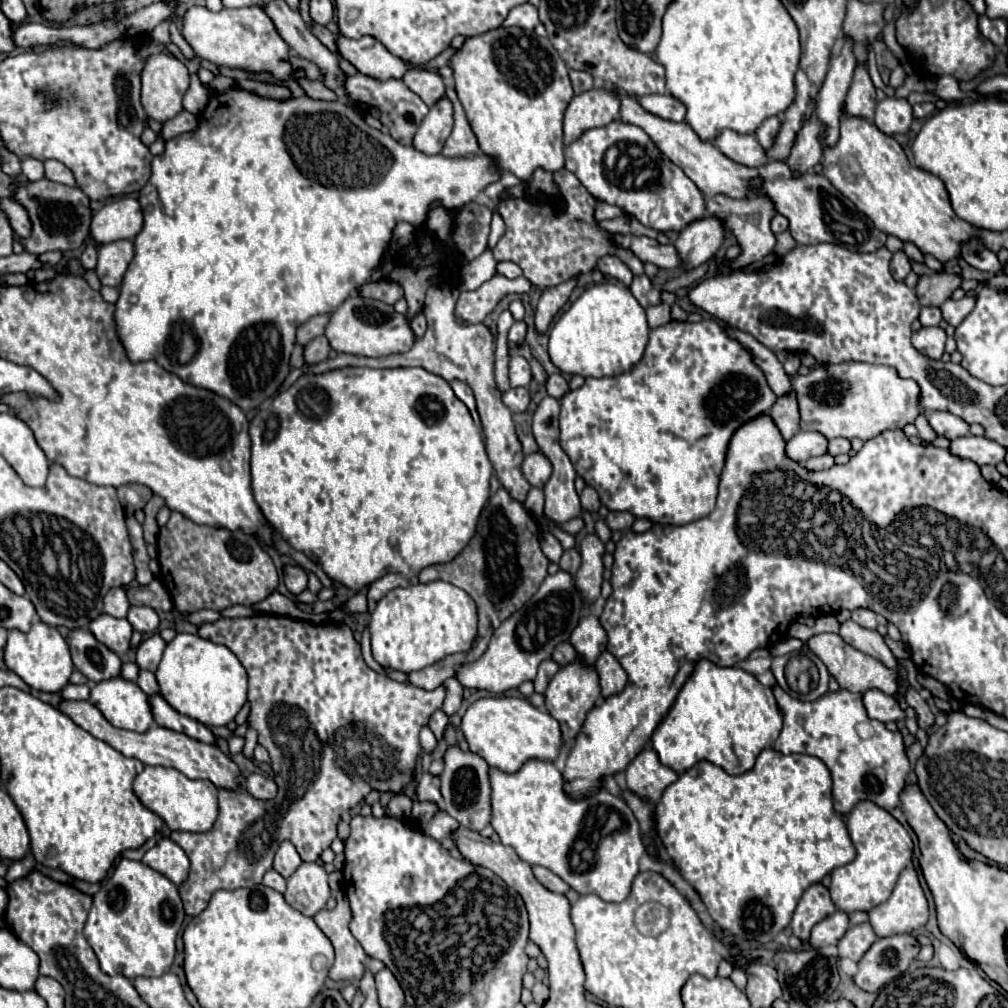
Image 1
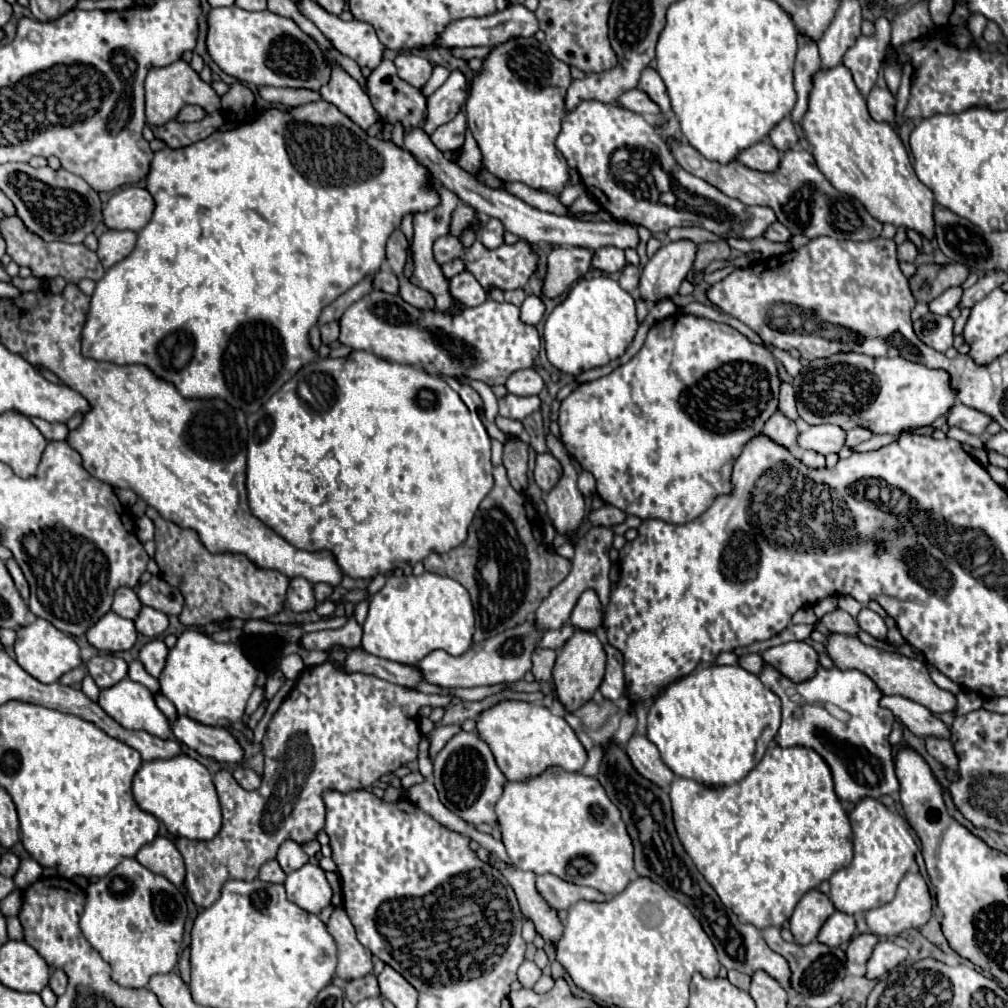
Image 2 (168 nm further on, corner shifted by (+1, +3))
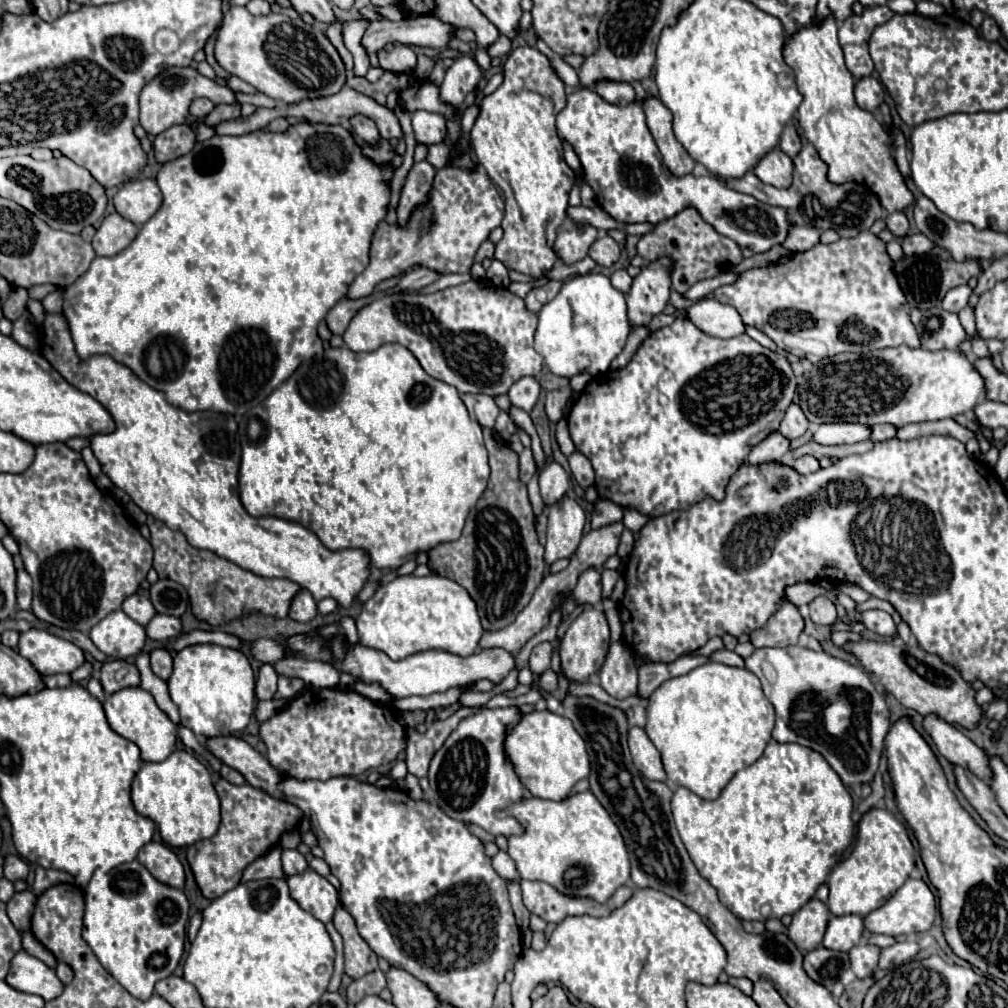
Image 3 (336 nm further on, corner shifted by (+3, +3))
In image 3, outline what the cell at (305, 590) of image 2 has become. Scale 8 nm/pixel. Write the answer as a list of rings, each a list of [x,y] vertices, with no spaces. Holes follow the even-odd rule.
[[[301,588],[299,594],[291,602],[289,618],[299,620],[299,622],[309,622],[315,614],[317,614],[317,602],[315,602],[315,598],[311,596],[311,592]]]

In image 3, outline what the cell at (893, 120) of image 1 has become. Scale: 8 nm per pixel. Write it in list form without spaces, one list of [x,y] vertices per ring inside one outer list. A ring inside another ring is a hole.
[[[867,76],[867,78],[861,78],[857,84],[855,84],[855,100],[857,100],[857,106],[867,110],[867,112],[875,112],[879,108],[879,104],[883,102],[883,96],[885,96],[885,90],[883,86],[879,84],[879,80]]]

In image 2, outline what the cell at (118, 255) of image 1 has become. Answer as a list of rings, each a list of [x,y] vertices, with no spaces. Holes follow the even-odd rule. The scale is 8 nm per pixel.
[[[107,230],[99,238],[97,256],[105,268],[121,262],[135,248],[137,234],[131,230]]]

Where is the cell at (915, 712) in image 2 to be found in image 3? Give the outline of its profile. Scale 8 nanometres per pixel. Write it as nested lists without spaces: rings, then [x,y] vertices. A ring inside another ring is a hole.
[[[935,714],[923,716],[923,728],[935,742],[937,750],[953,764],[959,764],[963,768],[969,768],[975,776],[989,780],[991,768],[987,764],[987,756],[983,750],[969,740],[961,730],[957,730],[953,724],[941,720]]]

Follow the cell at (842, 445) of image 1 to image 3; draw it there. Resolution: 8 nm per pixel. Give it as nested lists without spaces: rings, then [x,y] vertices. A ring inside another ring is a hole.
[[[891,424],[871,426],[871,440],[883,442],[883,440],[889,440],[891,436],[895,436],[895,426],[891,426]]]

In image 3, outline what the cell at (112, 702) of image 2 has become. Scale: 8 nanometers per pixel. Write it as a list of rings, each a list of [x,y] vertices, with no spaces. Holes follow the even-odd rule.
[[[123,688],[123,692],[115,692],[115,696],[107,696],[103,702],[109,726],[123,738],[131,740],[139,746],[141,758],[145,762],[159,762],[165,760],[173,750],[177,742],[177,730],[175,724],[169,720],[169,716],[159,710],[153,696],[143,688]]]

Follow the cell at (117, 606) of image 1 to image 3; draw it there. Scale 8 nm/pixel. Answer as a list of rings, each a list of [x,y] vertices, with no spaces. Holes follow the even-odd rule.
[[[133,594],[127,600],[123,600],[121,610],[141,626],[145,626],[155,616],[155,608],[153,608],[151,600],[141,594]]]

